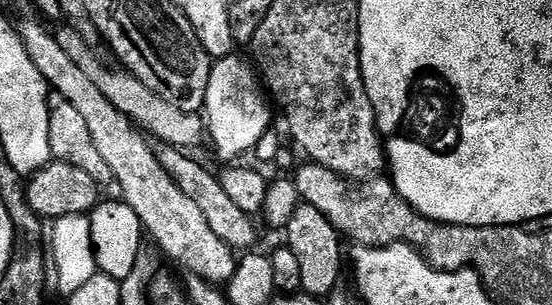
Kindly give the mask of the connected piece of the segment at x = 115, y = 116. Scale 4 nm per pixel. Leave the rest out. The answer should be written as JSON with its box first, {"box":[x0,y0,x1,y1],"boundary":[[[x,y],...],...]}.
{"box":[18,19,237,286],"boundary":[[[39,19],[24,20],[18,24],[22,42],[26,46],[26,54],[30,54],[30,62],[38,66],[38,74],[47,82],[52,92],[62,94],[68,102],[82,110],[82,118],[86,118],[86,126],[94,138],[94,146],[110,166],[115,187],[120,187],[122,200],[138,214],[143,231],[156,239],[156,244],[176,263],[182,264],[187,273],[208,281],[213,286],[227,285],[228,279],[234,274],[237,253],[206,223],[202,210],[198,210],[191,198],[186,198],[182,190],[166,174],[162,162],[158,162],[152,146],[140,137],[141,129],[129,120],[128,116],[114,106],[78,66],[74,66],[74,58],[66,55],[66,50],[58,46],[55,35],[43,28]]]}

